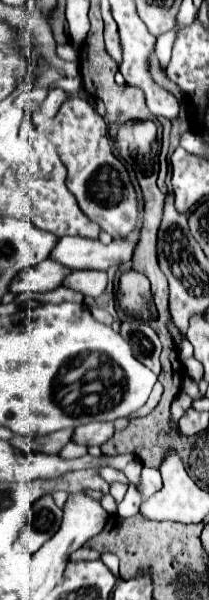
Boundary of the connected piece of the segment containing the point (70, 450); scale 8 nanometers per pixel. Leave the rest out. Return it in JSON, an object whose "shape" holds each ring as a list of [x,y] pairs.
{"shape":[[[67,443],[57,455],[63,459],[69,459],[69,457],[81,457],[85,453],[87,453],[87,447],[75,447],[75,443]]]}

